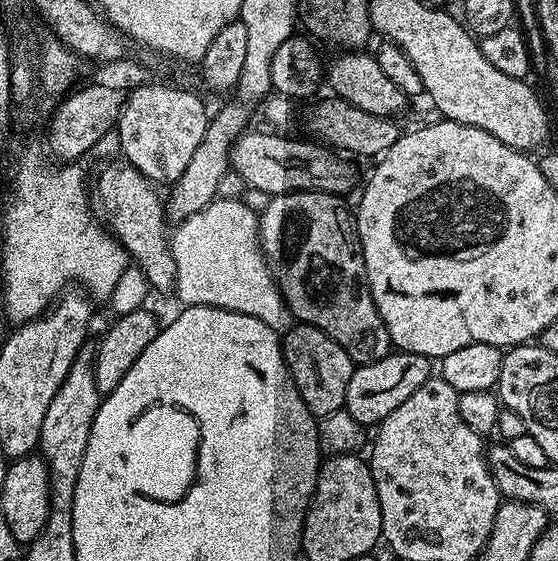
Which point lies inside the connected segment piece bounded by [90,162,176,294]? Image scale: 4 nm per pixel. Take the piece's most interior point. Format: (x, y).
(125, 201)

